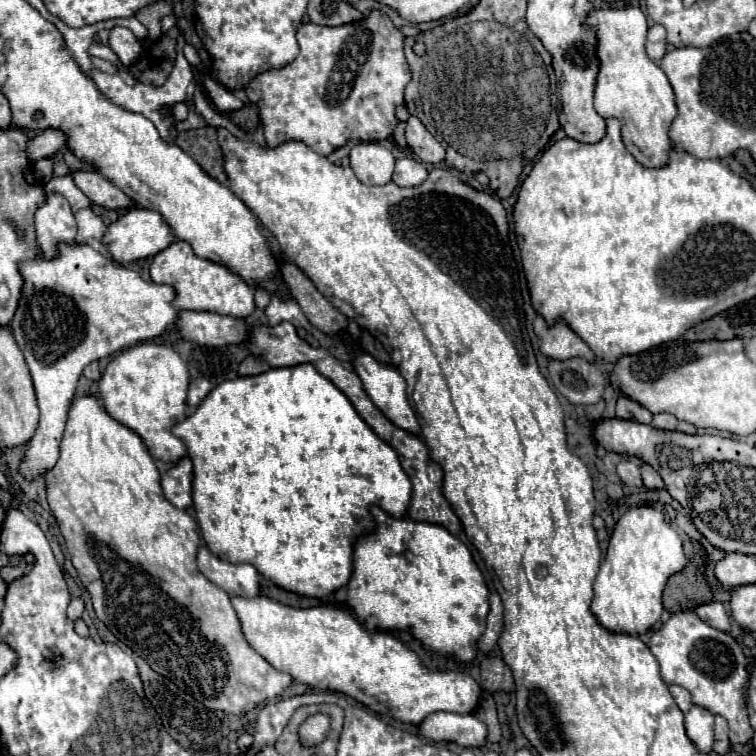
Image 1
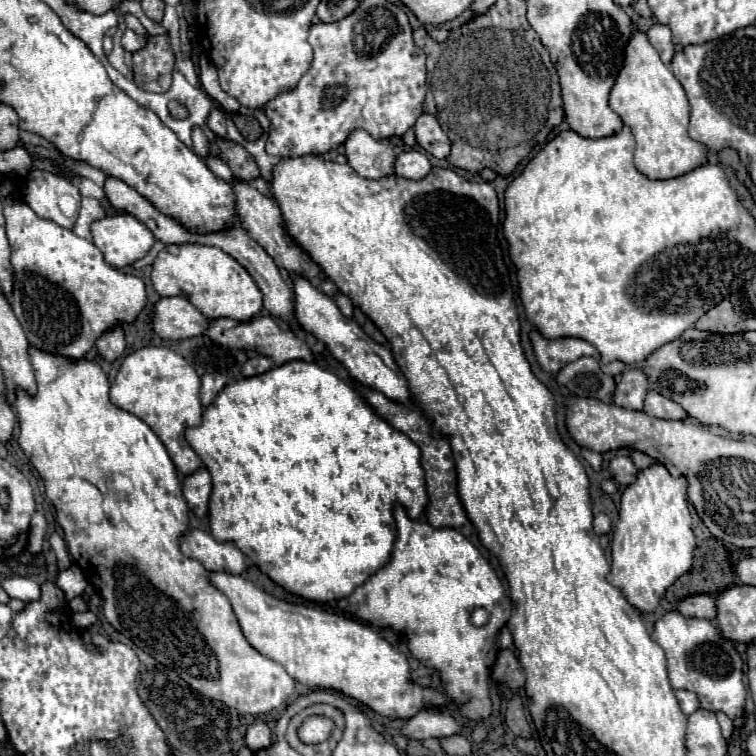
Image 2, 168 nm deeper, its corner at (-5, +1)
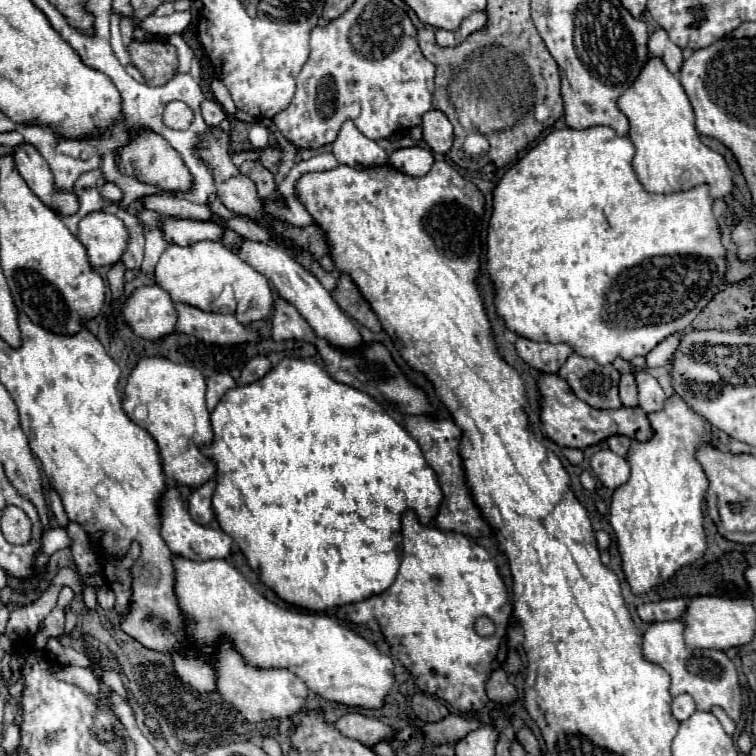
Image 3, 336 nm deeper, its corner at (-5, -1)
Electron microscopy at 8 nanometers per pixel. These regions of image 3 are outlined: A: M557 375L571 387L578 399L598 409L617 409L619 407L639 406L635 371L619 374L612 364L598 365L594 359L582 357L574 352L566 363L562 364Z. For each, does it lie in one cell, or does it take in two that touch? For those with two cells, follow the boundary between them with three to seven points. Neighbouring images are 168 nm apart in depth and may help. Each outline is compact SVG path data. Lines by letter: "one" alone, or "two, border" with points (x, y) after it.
A: two, border (620, 375), (618, 378), (618, 398), (623, 405)

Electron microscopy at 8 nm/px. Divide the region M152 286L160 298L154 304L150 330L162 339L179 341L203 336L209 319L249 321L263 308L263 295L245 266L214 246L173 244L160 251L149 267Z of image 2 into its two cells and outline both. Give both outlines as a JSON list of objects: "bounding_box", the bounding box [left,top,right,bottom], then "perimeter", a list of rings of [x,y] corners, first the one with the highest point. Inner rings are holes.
[{"bounding_box":[149,244,263,321],"perimeter":[[[173,244],[160,251],[149,267],[152,286],[162,297],[186,297],[208,319],[249,321],[263,308],[263,295],[245,266],[214,246]]]},{"bounding_box":[149,296,209,341],"perimeter":[[[160,296],[153,306],[154,315],[149,327],[162,339],[179,341],[203,336],[209,319],[198,312],[186,297]]]}]

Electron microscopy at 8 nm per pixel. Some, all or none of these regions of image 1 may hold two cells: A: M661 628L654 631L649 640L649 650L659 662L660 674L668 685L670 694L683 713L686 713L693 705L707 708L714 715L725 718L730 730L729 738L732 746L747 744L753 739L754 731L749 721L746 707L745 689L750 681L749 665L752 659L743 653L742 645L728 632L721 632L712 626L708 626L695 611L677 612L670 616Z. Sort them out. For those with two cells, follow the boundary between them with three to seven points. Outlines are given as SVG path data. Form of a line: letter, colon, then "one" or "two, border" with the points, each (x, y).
A: two, border (668, 685), (677, 684), (684, 687), (690, 694), (694, 704)

